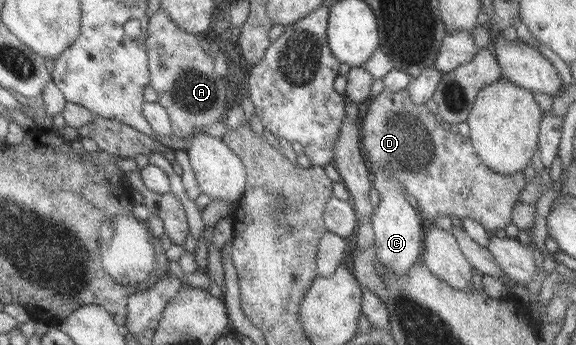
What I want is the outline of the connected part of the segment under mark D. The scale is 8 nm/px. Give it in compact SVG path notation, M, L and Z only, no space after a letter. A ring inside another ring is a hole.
M384 90L370 98L364 121L359 128L360 151L370 172L384 170L387 176L397 179L405 193L413 197L420 219L426 222L435 221L436 217L458 217L479 223L488 233L502 229L511 224L512 207L519 202L519 192L525 186L525 177L521 172L512 175L498 175L488 169L475 156L468 138L451 133L447 126L437 123L434 115L425 105L414 105L409 100L407 91Z

